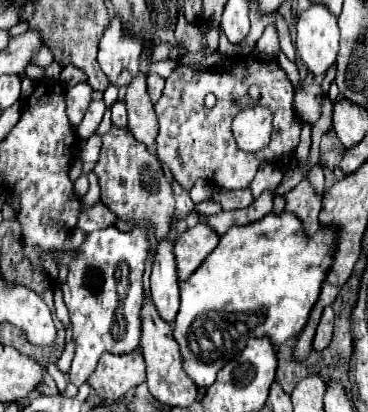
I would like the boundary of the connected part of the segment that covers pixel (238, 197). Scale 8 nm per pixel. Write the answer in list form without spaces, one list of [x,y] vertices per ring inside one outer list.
[[[214,186],[214,192],[212,192],[212,198],[216,202],[222,204],[222,210],[236,210],[236,208],[246,208],[252,204],[252,192],[248,188],[244,190],[224,190],[224,188],[218,188]]]

